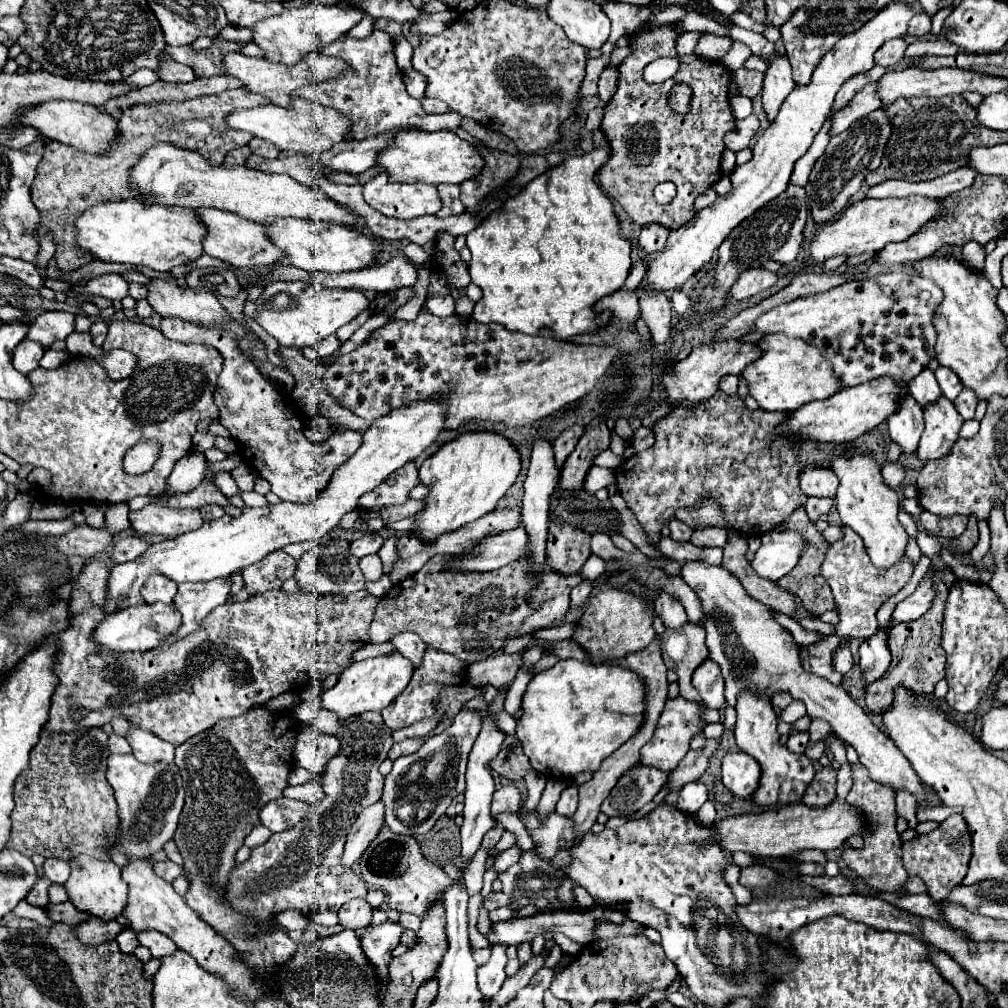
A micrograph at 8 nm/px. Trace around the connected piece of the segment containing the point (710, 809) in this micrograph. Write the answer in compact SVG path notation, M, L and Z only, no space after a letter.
M706 802L698 812L696 812L696 820L702 824L702 826L710 826L716 818L716 808L714 808L714 802Z

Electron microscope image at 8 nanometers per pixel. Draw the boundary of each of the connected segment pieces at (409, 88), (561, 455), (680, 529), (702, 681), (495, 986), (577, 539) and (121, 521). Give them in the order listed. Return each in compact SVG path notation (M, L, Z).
M404 76L404 84L406 84L406 92L412 96L412 98L418 98L422 100L424 98L424 92L426 92L426 86L428 86L428 80L422 76Z
M572 426L572 428L564 430L558 440L554 440L554 444L552 444L552 446L554 446L554 462L556 462L558 468L564 466L566 458L568 458L570 452L576 448L576 444L578 444L582 432L584 432L582 426Z
M670 518L670 526L668 526L668 528L672 530L670 538L672 538L672 540L676 540L676 542L688 542L688 540L690 540L690 536L692 536L692 528L684 526L682 522L676 522L674 518Z
M710 658L704 660L694 670L692 684L700 692L700 696L708 708L720 710L720 706L724 704L724 678L722 678L720 666L716 666L716 662L712 662Z
M496 944L492 946L492 956L490 960L477 969L477 986L486 998L492 998L502 987L502 982L506 978L504 966L506 966L506 944Z
M556 518L548 522L546 560L554 570L560 570L562 574L578 574L590 552L588 532L580 532L576 526Z
M110 504L106 512L106 528L110 534L118 534L130 526L128 522L128 506L126 504Z

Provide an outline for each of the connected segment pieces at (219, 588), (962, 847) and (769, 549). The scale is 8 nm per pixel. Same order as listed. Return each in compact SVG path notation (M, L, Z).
M214 578L210 582L196 582L196 584L178 584L178 594L174 598L176 608L182 614L182 626L176 634L162 640L162 646L168 646L186 634L198 630L202 618L214 610L216 606L224 604L230 594L232 580L228 578Z
M954 814L946 818L934 832L916 836L914 840L902 844L902 862L906 872L910 876L922 878L926 884L926 894L932 896L936 902L942 902L952 892L952 888L962 882L968 870L970 856L972 856L972 836L962 814Z
M770 530L768 534L762 536L762 546L750 564L760 578L776 582L780 576L792 572L792 566L798 564L804 546L806 540L798 530L792 532Z

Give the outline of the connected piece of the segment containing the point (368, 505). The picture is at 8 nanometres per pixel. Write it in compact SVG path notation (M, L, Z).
M410 462L408 466L396 470L396 474L390 474L390 478L386 478L376 490L372 490L364 498L360 498L360 508L372 510L378 506L402 504L408 500L408 494L416 484L420 484L418 470L416 470L414 462Z

